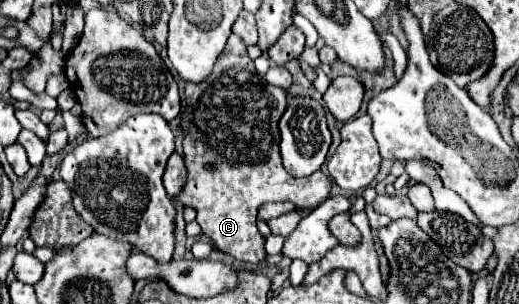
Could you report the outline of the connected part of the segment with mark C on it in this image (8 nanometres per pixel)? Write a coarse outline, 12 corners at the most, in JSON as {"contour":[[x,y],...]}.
{"contour":[[238,35],[186,83],[188,179],[174,201],[242,263],[268,255],[260,205],[308,211],[322,171],[286,173],[286,91]]}

